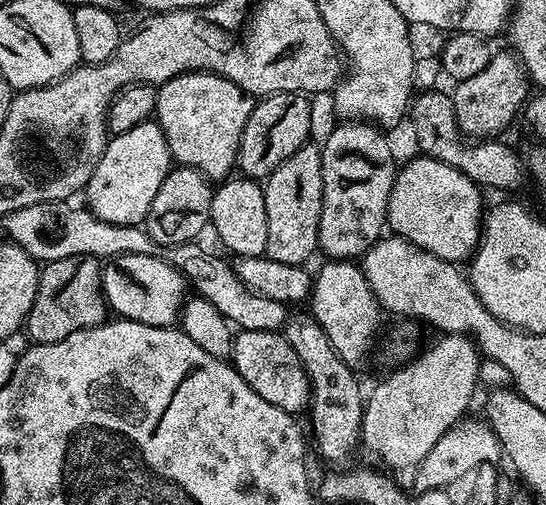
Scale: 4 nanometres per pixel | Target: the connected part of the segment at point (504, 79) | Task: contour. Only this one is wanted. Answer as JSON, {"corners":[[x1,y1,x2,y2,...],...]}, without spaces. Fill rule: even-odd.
{"corners":[[496,51,493,52,490,63,486,63,486,67,478,71,478,75,455,82,454,88,456,90,451,90,450,96,457,115,457,127,463,136,468,139,492,139,500,135,500,132,515,119,520,104,522,109,529,96,530,82,528,72,520,64,520,58,515,53]]}

